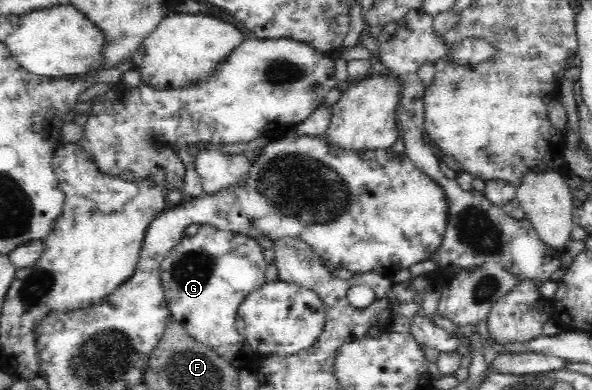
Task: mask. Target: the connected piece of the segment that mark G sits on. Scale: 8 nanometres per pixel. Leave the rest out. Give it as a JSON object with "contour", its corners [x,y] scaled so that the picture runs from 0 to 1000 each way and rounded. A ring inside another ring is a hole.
{"contour":[[[341,574],[331,600],[307,608],[269,682],[270,741],[284,777],[287,815],[372,918],[412,941],[405,926],[422,900],[399,846],[399,800],[422,749],[449,726],[449,682],[443,633],[432,613]]]}

